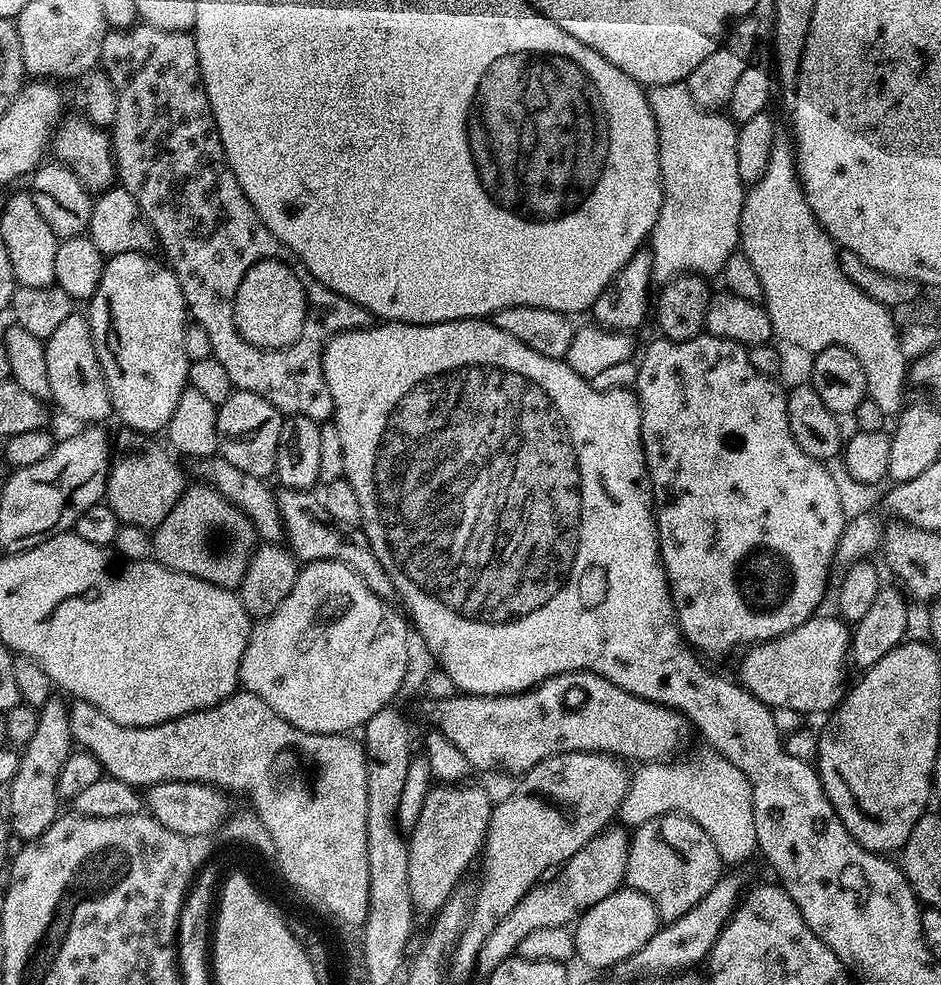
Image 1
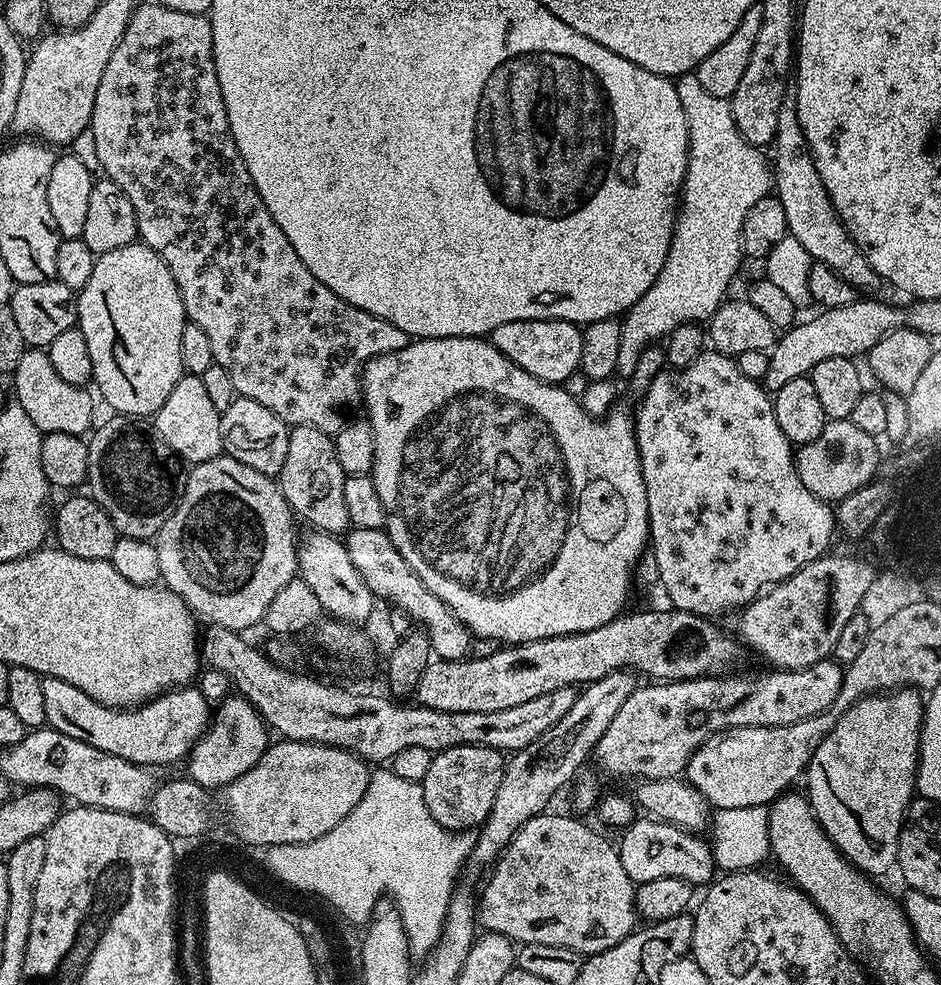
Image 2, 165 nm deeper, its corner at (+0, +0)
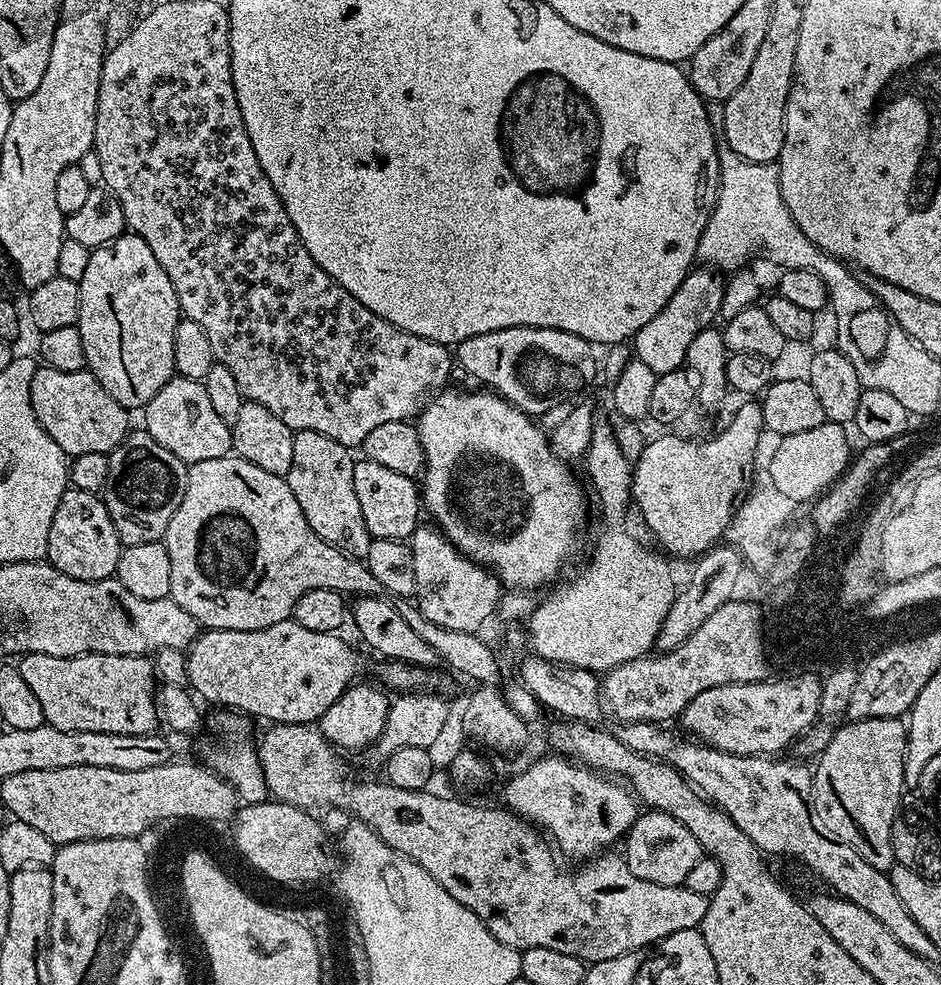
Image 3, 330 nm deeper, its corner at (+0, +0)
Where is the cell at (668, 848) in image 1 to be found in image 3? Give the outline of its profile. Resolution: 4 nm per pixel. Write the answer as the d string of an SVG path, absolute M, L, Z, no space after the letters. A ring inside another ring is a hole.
M641 811L628 829L623 844L622 855L630 866L630 874L638 874L638 878L658 882L662 886L683 885L686 874L690 874L702 859L698 839L690 834L690 830L670 814L659 811Z

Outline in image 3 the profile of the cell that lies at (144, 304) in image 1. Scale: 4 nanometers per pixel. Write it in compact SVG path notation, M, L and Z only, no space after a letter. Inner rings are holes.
M125 234L101 248L93 248L86 274L82 274L80 285L80 319L78 327L82 334L82 346L86 346L87 371L98 378L98 382L129 410L143 409L145 404L172 379L174 366L174 330L182 319L180 303L166 278L166 270L154 258L150 246L135 234Z

